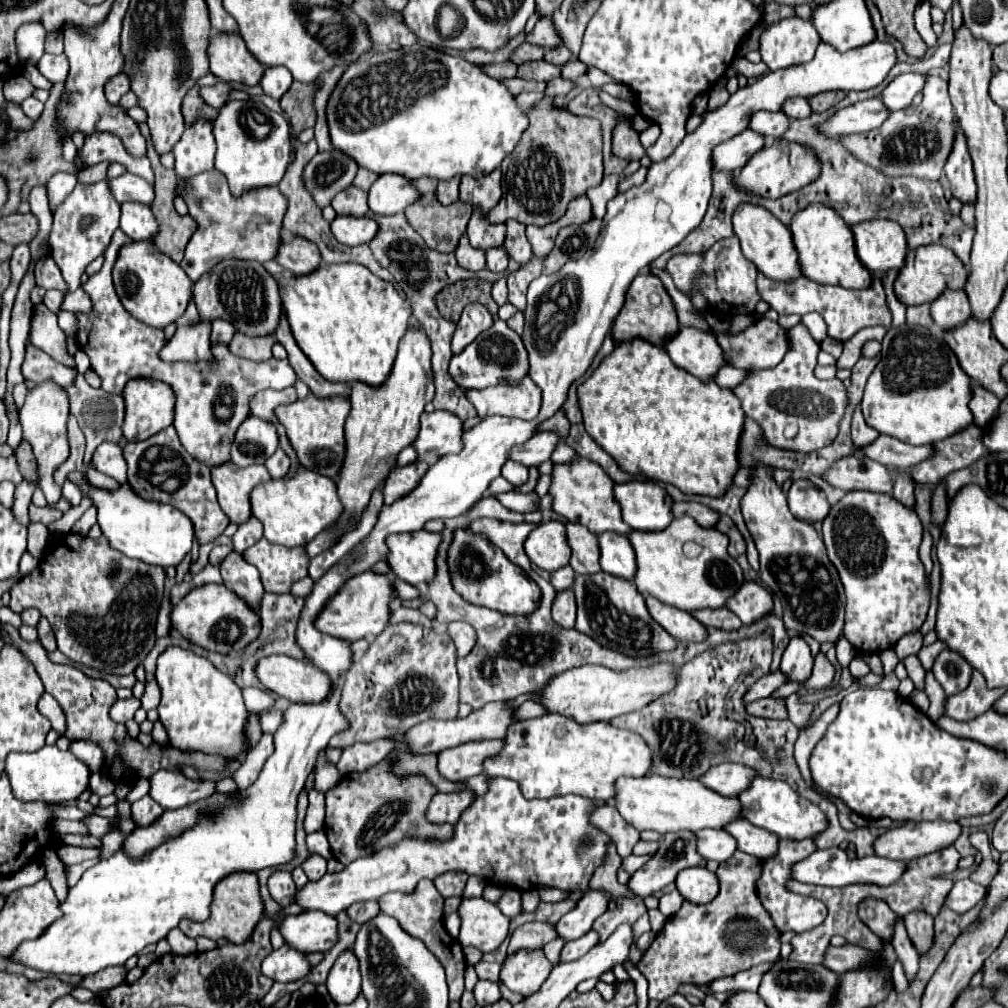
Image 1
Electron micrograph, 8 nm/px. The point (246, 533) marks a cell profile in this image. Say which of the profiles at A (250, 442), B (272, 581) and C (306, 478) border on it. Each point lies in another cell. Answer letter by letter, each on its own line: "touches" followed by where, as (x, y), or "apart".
A: apart
B: touches (252, 545)
C: touches (261, 523)

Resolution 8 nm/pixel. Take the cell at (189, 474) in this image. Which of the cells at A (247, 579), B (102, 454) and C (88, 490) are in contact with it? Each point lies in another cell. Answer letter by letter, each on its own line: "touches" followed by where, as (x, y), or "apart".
A: apart
B: touches (126, 461)
C: touches (163, 503)

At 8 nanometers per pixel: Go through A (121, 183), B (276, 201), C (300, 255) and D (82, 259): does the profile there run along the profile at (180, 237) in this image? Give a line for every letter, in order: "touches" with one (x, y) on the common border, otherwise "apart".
A: touches (155, 194)
B: touches (190, 237)
C: apart
D: apart

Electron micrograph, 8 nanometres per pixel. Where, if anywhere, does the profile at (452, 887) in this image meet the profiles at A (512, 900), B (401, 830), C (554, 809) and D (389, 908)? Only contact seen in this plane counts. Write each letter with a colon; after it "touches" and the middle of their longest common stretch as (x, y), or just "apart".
A: apart
B: apart
C: touches (451, 871)
D: touches (438, 890)

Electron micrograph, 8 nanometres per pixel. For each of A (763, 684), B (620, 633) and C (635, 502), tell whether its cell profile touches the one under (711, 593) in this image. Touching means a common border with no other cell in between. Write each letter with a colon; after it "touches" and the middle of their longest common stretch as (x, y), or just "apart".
A: apart
B: touches (637, 588)
C: touches (654, 530)

